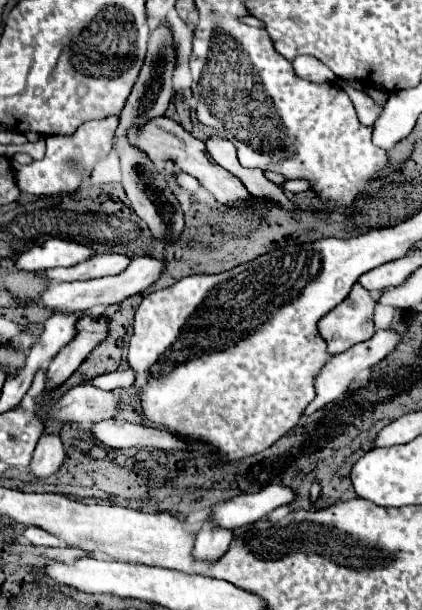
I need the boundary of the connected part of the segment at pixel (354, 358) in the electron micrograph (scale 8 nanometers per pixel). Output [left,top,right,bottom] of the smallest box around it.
[306,330,402,414]

